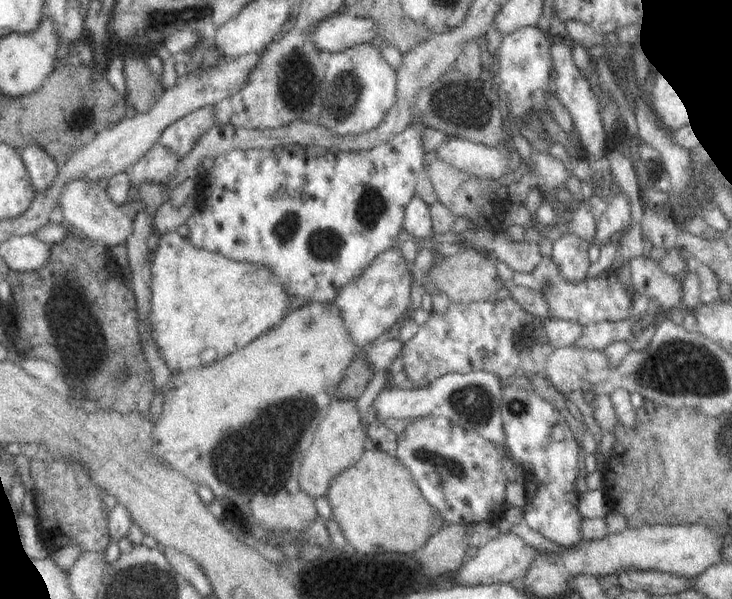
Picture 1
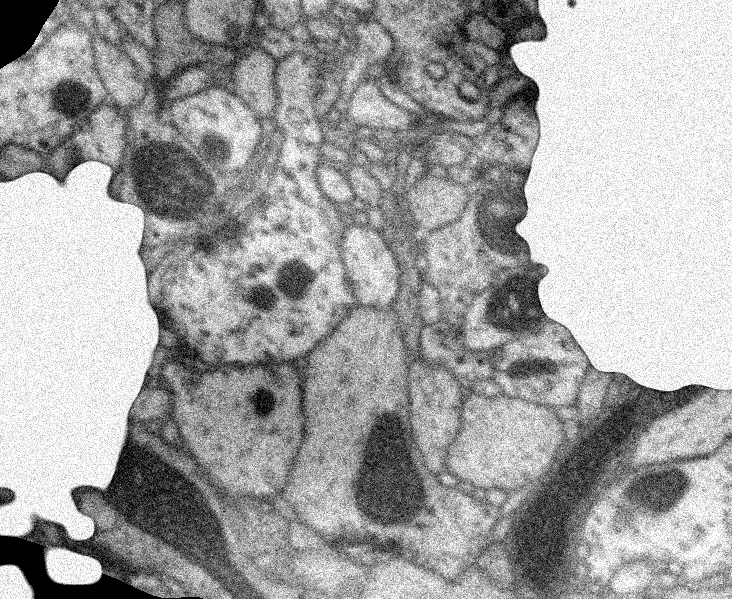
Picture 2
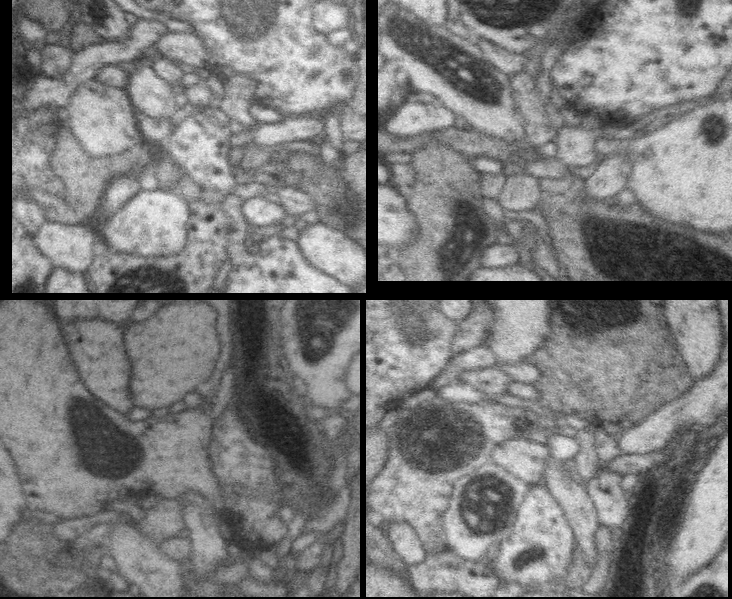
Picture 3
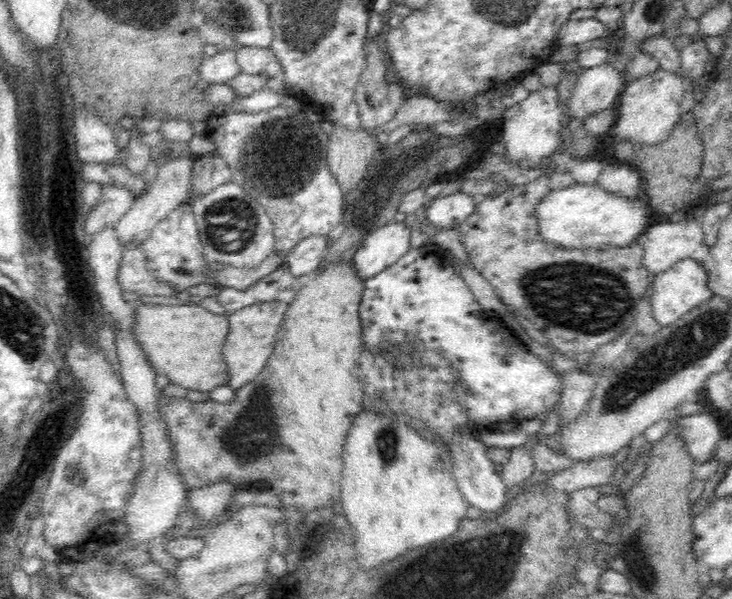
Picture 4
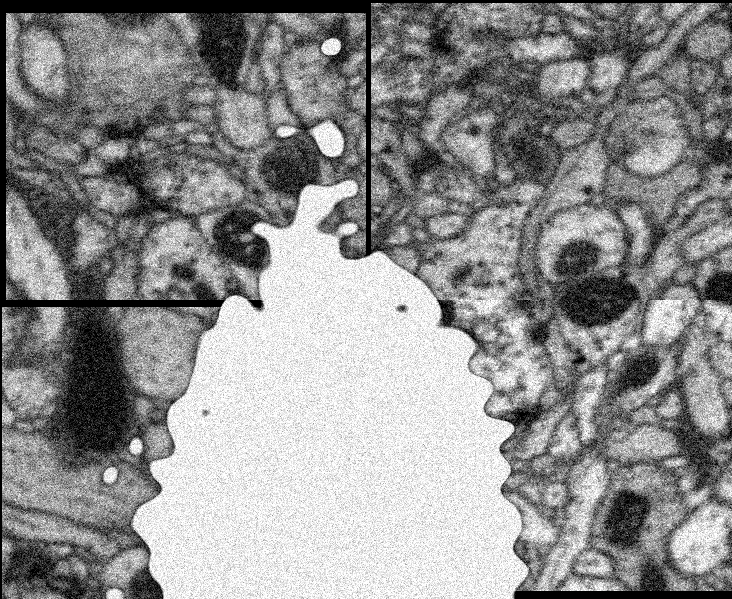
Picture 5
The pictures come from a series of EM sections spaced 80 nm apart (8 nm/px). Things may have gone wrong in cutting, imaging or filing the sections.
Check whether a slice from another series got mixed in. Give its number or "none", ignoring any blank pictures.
none

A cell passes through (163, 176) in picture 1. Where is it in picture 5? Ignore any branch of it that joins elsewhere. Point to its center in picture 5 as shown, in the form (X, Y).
(565, 442)

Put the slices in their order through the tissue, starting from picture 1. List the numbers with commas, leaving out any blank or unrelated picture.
1, 5, 2, 3, 4

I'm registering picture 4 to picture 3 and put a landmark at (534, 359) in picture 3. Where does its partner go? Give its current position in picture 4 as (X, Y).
(197, 55)

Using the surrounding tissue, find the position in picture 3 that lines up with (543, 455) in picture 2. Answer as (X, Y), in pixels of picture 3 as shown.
(214, 340)

